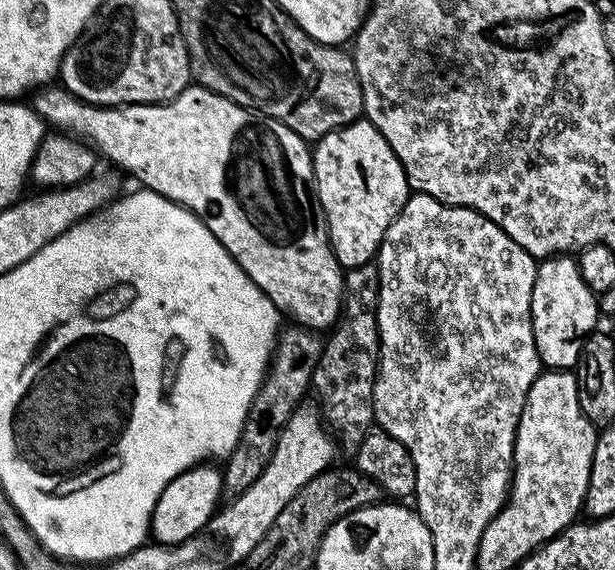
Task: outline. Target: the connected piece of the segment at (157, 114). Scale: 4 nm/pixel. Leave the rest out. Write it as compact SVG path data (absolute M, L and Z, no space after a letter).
M49 85L39 88L31 96L33 99L30 99L30 106L49 128L60 133L71 133L87 141L103 158L105 155L110 162L117 163L124 171L129 171L140 182L137 184L141 188L158 193L196 214L204 222L206 229L210 229L210 233L214 233L214 237L230 253L233 261L243 269L246 277L250 277L250 281L254 281L254 285L262 289L264 296L274 304L281 316L288 318L289 315L292 318L289 320L293 324L306 327L309 331L327 332L336 326L336 320L339 319L344 305L344 271L336 260L336 254L332 252L332 242L328 239L324 210L316 196L316 178L312 168L312 151L309 144L302 137L298 137L298 133L294 133L289 127L279 123L277 119L259 114L247 106L239 107L234 100L227 99L226 96L220 94L219 90L208 91L202 86L190 85L169 103L129 103L123 107L97 107L94 103L84 103L77 99L76 96L65 91L63 86Z

